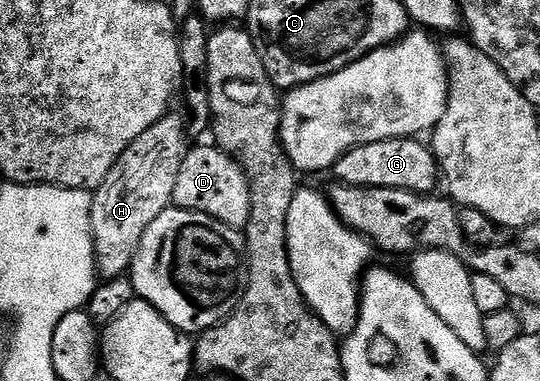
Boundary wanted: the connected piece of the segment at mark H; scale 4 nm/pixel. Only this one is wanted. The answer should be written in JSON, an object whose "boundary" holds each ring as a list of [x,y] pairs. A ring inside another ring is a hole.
{"boundary":[[[167,112],[140,139],[136,139],[120,155],[120,159],[108,171],[104,183],[93,190],[92,239],[94,263],[103,278],[123,276],[134,262],[136,251],[144,231],[172,205],[172,191],[176,187],[176,171],[180,171],[182,156],[188,148],[188,125],[181,112]]]}

